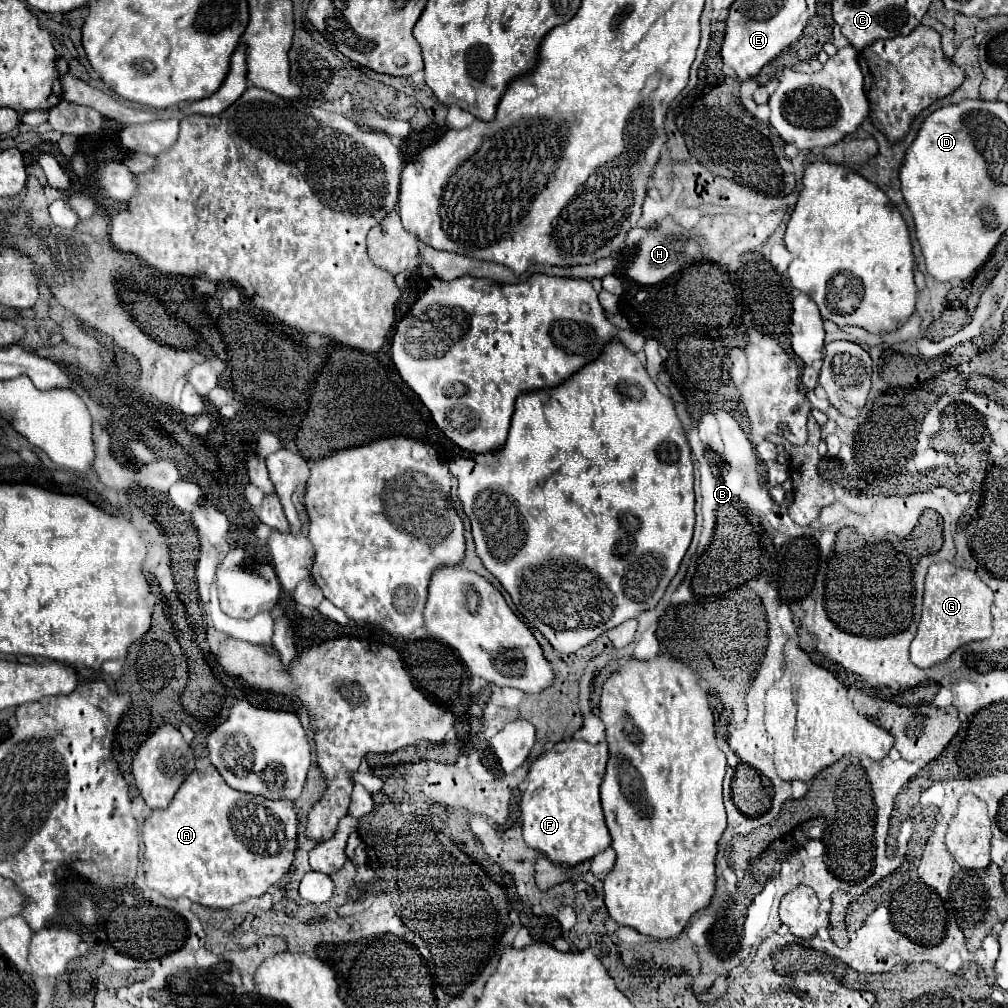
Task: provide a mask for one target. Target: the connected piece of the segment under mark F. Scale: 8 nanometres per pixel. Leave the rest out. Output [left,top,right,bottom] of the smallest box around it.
[520,739,610,867]

